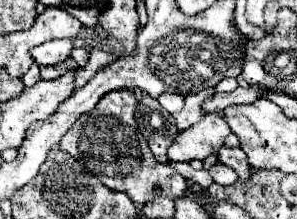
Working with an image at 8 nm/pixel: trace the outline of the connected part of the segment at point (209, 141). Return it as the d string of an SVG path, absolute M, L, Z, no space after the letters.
M204 115L196 125L174 139L174 143L168 147L168 159L186 163L192 159L204 161L224 145L226 135L230 135L230 129L220 115Z

